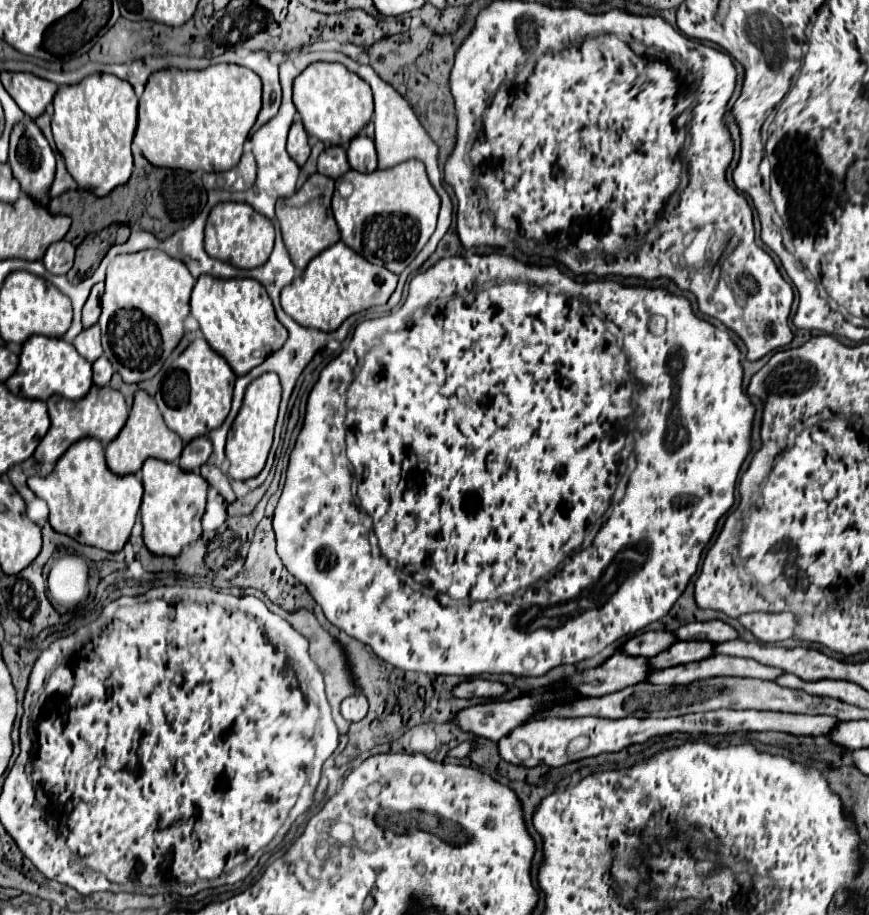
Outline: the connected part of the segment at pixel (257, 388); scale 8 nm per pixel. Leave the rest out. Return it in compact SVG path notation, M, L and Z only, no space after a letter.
M273 372L261 374L247 386L243 406L229 430L227 448L225 448L229 464L231 464L229 476L233 480L249 480L263 470L267 454L273 444L273 430L275 430L275 422L279 414L279 404L281 404L281 382L277 374Z

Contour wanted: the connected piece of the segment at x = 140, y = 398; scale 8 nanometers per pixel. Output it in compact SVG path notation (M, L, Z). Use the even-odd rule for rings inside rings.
M137 390L129 418L127 418L123 430L119 432L119 436L105 448L105 456L107 456L107 466L115 474L133 474L143 466L143 462L147 458L175 462L181 456L181 450L183 450L181 446L183 446L183 442L179 440L179 436L175 436L175 432L171 432L167 428L167 424L163 424L163 416L161 416L155 400L145 390Z

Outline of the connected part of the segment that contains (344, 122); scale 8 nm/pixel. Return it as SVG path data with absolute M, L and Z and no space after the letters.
M315 62L309 64L293 82L293 102L297 112L301 114L303 126L307 134L317 136L321 142L331 142L337 146L349 144L371 120L373 104L371 104L371 88L355 76L355 72L347 72L343 64L331 62Z

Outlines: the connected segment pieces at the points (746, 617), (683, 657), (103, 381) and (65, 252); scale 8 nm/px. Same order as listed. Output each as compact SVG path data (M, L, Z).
M791 612L743 614L743 616L739 616L739 622L745 628L749 628L759 640L769 642L769 644L793 638L795 636L795 628L799 624L797 616L793 616Z
M677 642L669 650L657 654L649 660L651 668L669 668L677 664L689 664L695 660L705 660L707 656L715 654L715 644L707 642Z
M101 356L99 360L93 362L93 382L97 386L107 386L109 380L111 380L111 376L113 376L111 362L105 356Z
M67 240L51 244L43 256L43 264L51 274L67 274L75 260L75 246Z

